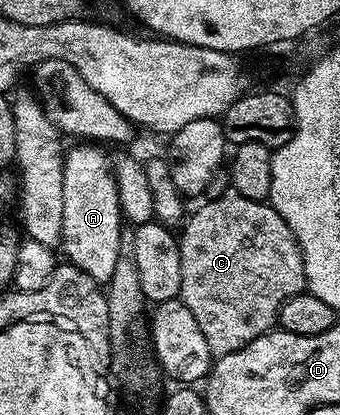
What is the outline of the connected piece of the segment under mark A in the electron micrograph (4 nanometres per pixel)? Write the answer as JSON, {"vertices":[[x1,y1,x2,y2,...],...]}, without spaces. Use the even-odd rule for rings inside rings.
{"vertices":[[74,144,74,146,65,151,66,159,64,160,64,228,62,229,62,244,60,247,61,253,66,253,65,261,82,269,88,276,95,279,99,284,109,283,112,272,116,272,116,260,120,256,120,238,124,227,124,219,122,217,122,205,118,199,118,182,114,179,114,168,112,158,105,154,103,147,98,144]]}

